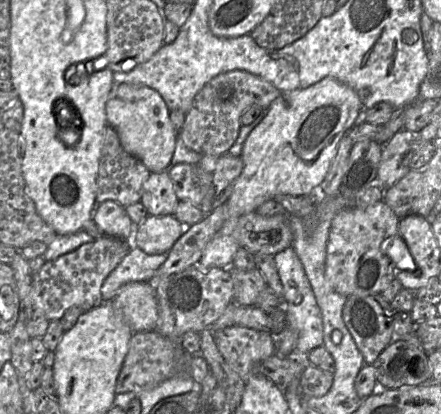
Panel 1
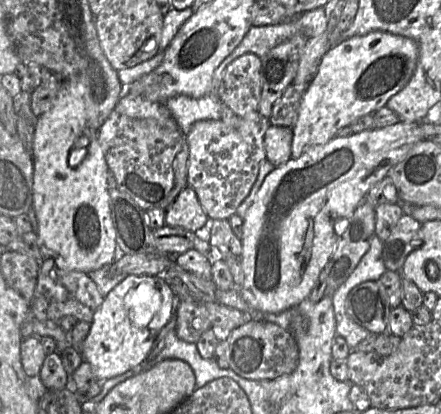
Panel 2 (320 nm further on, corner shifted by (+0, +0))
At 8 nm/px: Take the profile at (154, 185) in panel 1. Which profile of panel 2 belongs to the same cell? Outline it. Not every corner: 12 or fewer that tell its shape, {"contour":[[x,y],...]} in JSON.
{"contour":[[188,184],[166,208],[165,222],[195,232],[209,220]]}

